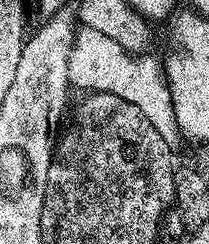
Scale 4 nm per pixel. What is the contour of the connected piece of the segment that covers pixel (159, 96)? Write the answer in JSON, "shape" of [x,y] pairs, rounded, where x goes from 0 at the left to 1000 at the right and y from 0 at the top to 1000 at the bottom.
{"shape":[[[388,107],[359,139],[349,217],[330,242],[330,324],[373,369],[526,377],[646,430],[689,480],[742,516],[823,627],[852,623],[871,582],[837,434],[823,430],[818,365],[794,328],[789,262],[742,213],[636,217],[589,201],[536,152]]]}

